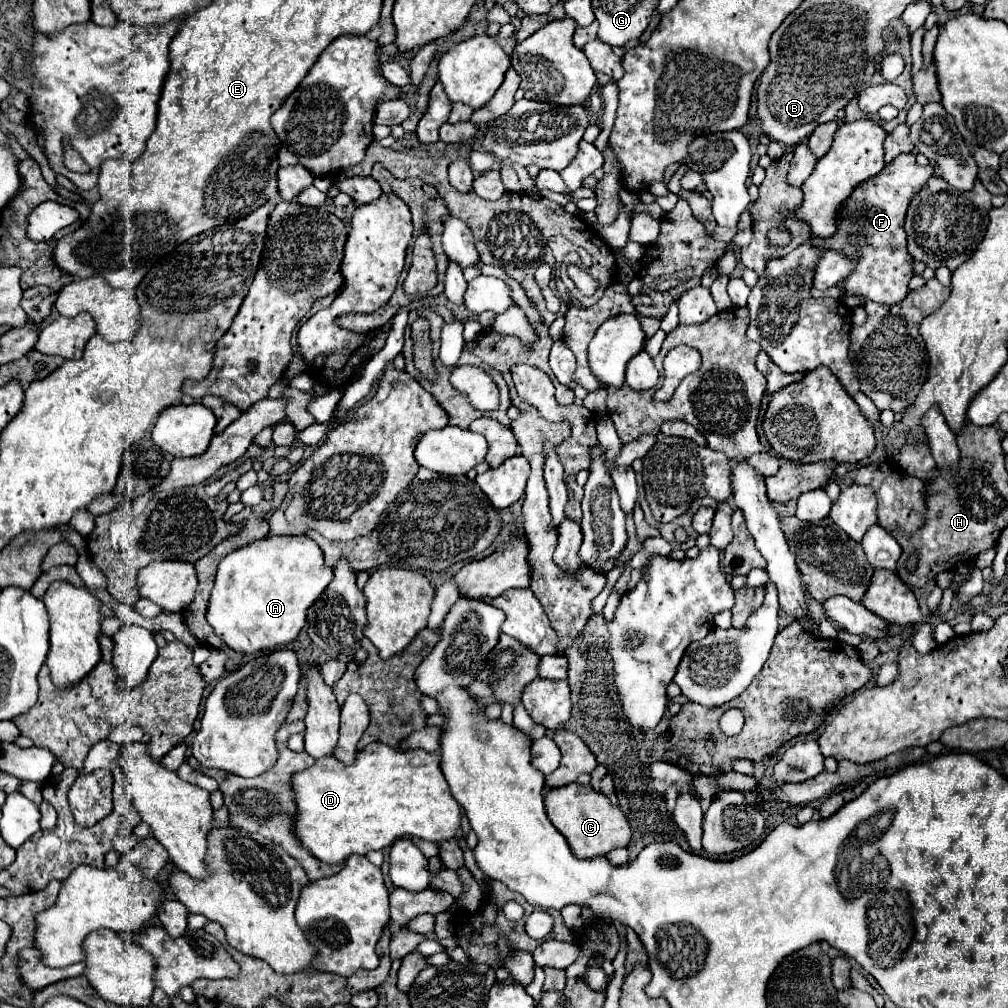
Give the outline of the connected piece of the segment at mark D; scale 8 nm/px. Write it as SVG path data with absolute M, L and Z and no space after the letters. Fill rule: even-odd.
M371 743L357 753L355 763L349 767L345 767L335 757L323 757L321 761L315 761L315 765L311 765L309 769L293 773L291 789L297 805L293 821L295 837L301 847L305 847L315 859L329 865L343 863L349 853L365 855L369 851L381 851L403 835L441 843L445 839L453 839L457 829L461 827L461 807L449 793L447 781L439 769L439 757L423 749L399 753L389 745Z

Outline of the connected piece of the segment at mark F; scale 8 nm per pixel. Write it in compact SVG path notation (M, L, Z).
M913 153L897 155L889 165L885 165L885 169L877 177L871 177L869 181L863 181L857 189L853 189L853 193L849 195L849 199L841 205L841 209L837 213L835 237L827 237L825 241L821 241L817 237L811 239L811 245L817 245L819 249L841 251L841 253L845 253L845 257L855 261L855 271L849 275L849 279L845 279L843 283L841 281L837 283L837 287L845 295L861 297L865 301L875 301L881 305L897 305L897 303L901 303L901 299L907 297L907 293L909 293L907 285L915 273L913 273L913 257L907 253L907 237L903 231L903 221L905 221L905 213L907 213L911 199L921 191L921 187L929 181L931 175L933 175L933 167L917 165Z

